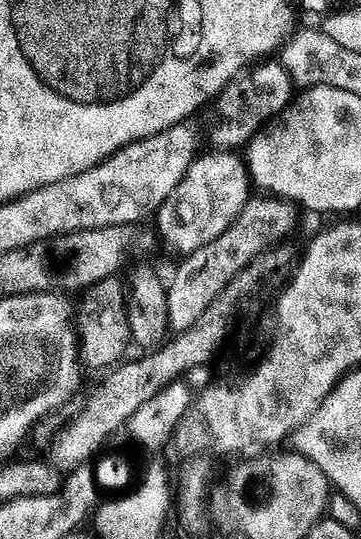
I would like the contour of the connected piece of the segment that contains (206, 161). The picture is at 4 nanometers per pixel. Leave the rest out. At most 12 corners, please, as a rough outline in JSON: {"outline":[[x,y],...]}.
{"outline":[[236,151],[197,156],[158,214],[181,255],[214,243],[253,196]]}

